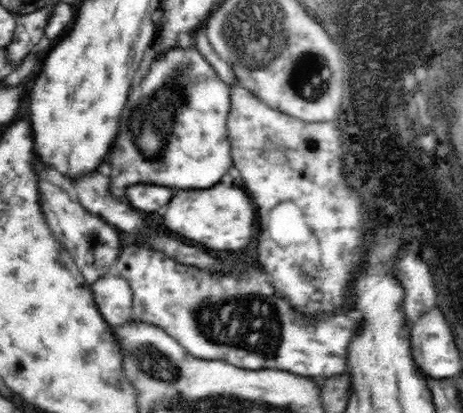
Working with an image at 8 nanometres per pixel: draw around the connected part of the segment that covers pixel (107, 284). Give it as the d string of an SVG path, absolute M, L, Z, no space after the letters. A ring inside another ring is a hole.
M106 273L90 284L96 306L111 327L134 318L133 292L125 278Z

